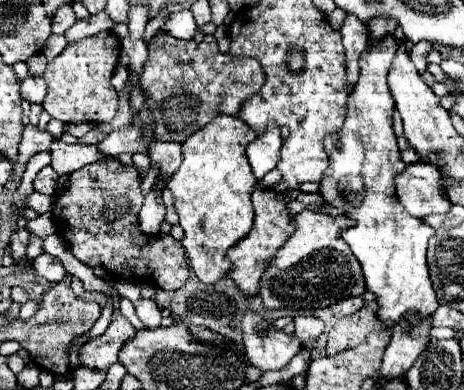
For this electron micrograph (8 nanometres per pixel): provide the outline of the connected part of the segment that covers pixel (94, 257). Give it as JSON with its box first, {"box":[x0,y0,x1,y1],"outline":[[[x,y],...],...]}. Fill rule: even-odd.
{"box":[51,158,189,290],"outline":[[[117,158],[99,160],[99,162],[89,164],[87,168],[79,168],[75,172],[71,172],[65,190],[61,190],[53,196],[51,214],[53,214],[57,234],[69,244],[73,256],[79,262],[87,264],[89,268],[101,266],[115,278],[123,278],[123,280],[153,278],[153,282],[159,288],[177,290],[189,278],[189,270],[187,270],[187,262],[185,262],[185,248],[173,236],[163,236],[163,234],[145,236],[145,234],[141,234],[137,214],[139,214],[139,208],[143,206],[143,194],[141,194],[139,184],[141,184],[141,178],[137,174],[137,168],[133,164],[123,166]]]}

